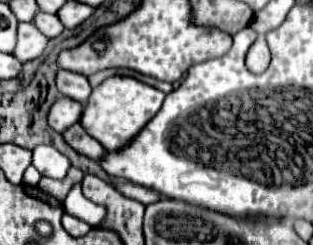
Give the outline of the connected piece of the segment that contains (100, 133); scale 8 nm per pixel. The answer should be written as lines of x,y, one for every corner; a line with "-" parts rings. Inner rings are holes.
112,77
94,87
88,105
84,107
82,127
98,139
108,151
120,151
132,143
132,139
146,127
146,123
160,111
166,95
146,83
132,77

